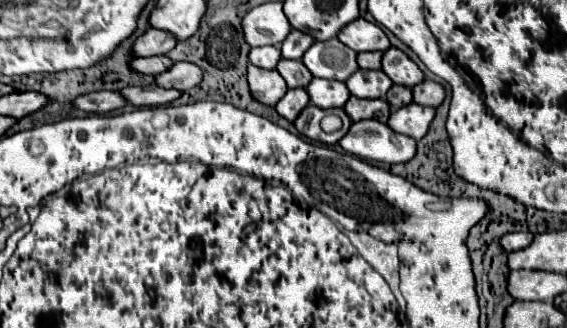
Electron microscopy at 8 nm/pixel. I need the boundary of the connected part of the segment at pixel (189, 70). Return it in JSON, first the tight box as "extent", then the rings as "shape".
{"extent":[157,62,203,90],"shape":[[[177,62],[171,70],[157,76],[157,84],[163,88],[177,88],[177,90],[189,90],[197,86],[203,80],[201,68],[191,62]]]}

